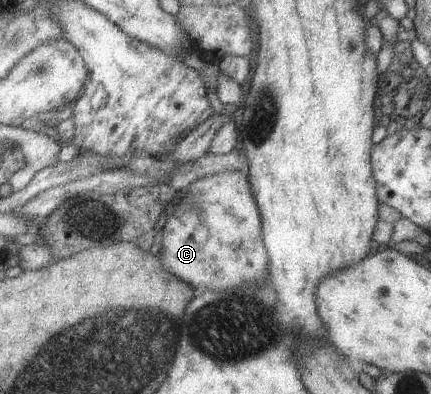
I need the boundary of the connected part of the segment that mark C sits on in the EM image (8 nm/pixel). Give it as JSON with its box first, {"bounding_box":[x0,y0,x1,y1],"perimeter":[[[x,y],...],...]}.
{"bounding_box":[158,170,268,291],"perimeter":[[[232,170],[196,179],[188,185],[179,204],[172,207],[172,213],[166,217],[162,247],[158,252],[160,265],[168,273],[190,287],[216,291],[240,285],[260,285],[268,279],[268,257],[259,241],[261,219],[246,173]]]}

